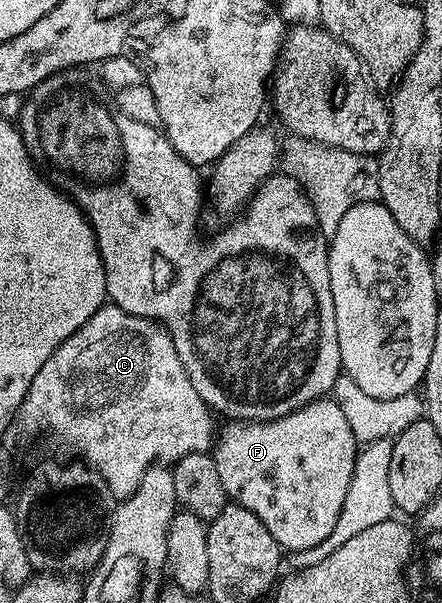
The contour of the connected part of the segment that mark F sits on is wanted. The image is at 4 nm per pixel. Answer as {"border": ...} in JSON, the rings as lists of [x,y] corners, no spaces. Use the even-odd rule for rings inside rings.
{"border":[[[322,398],[312,400],[278,420],[229,422],[226,425],[222,432],[220,429],[211,449],[226,497],[251,510],[286,553],[319,546],[319,542],[335,530],[335,522],[339,522],[339,510],[343,510],[343,502],[347,502],[347,490],[359,463],[359,441],[340,406],[333,398]]]}

